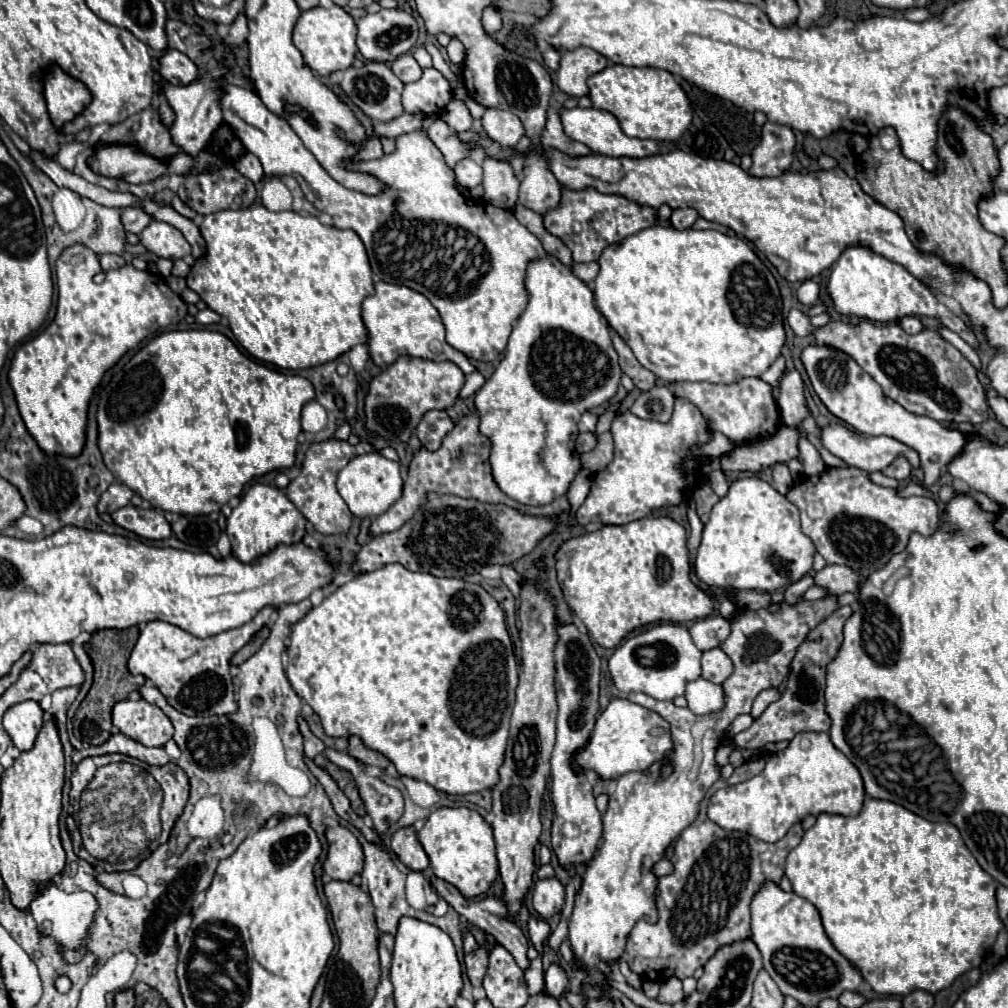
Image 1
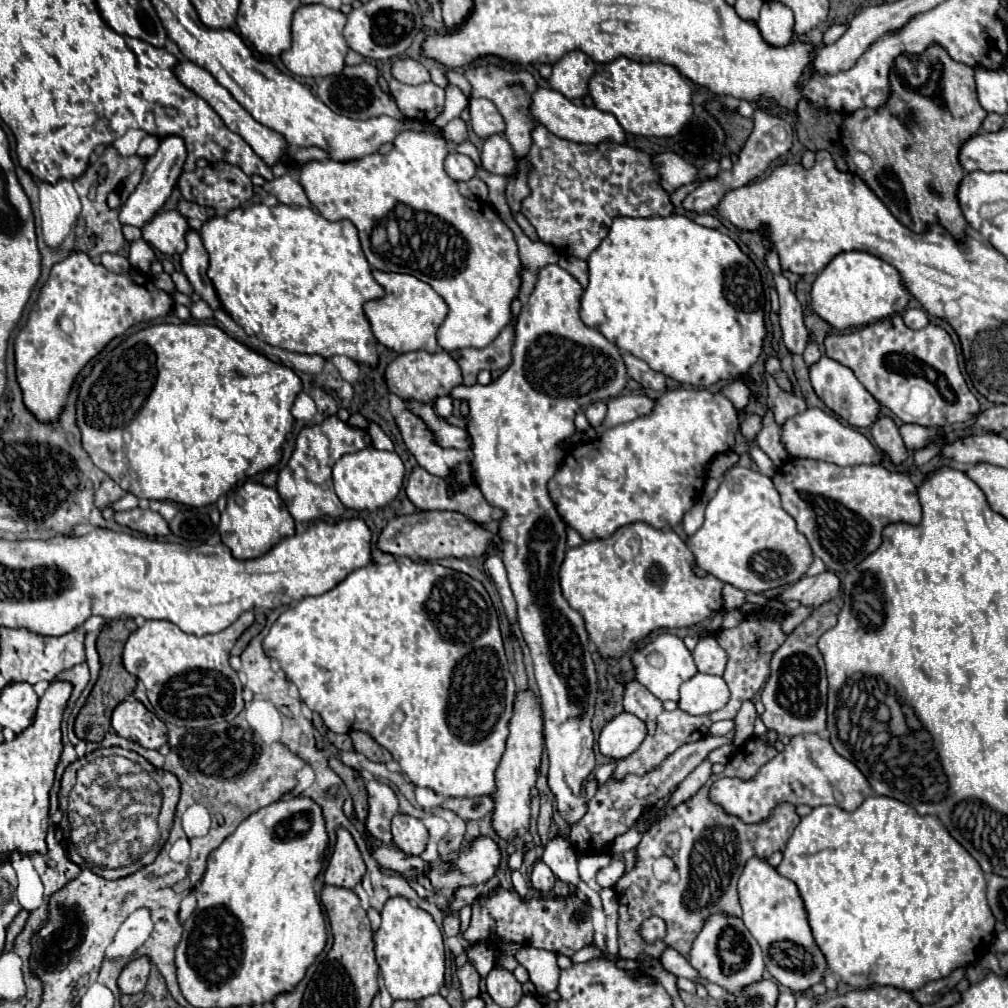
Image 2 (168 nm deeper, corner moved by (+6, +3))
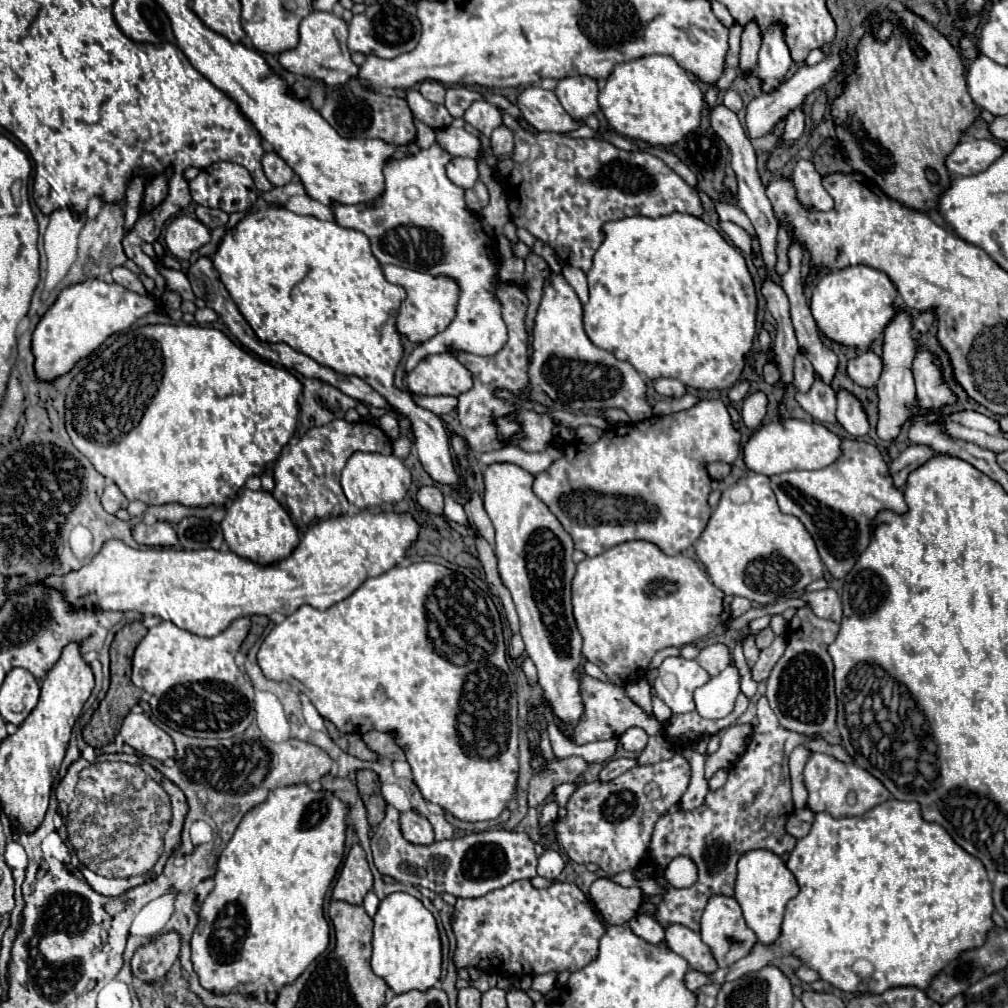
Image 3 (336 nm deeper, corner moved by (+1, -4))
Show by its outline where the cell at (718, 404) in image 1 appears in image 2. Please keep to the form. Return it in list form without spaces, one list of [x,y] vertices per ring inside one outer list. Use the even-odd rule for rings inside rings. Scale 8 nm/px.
[[[742,381],[730,383],[730,385],[724,387],[720,393],[724,393],[724,397],[728,397],[728,399],[736,405],[736,409],[744,409],[746,403],[750,401],[750,397],[752,397],[752,391],[750,391]]]

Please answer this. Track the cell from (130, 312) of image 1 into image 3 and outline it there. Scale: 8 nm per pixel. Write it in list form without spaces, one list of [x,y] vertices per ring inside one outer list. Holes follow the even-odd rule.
[[[99,278],[63,288],[33,332],[31,350],[35,356],[37,380],[57,380],[57,376],[71,372],[79,360],[95,352],[111,334],[131,328],[139,318],[151,312],[161,312],[161,308],[161,300],[151,294],[141,296],[115,282],[107,284]]]

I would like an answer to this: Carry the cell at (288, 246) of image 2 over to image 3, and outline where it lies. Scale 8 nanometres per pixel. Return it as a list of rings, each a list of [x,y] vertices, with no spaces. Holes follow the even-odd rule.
[[[269,206],[265,210],[245,214],[241,222],[227,230],[211,260],[219,272],[221,282],[225,284],[243,318],[255,330],[257,338],[275,344],[285,342],[321,366],[365,380],[387,400],[393,412],[405,416],[411,422],[413,444],[417,446],[419,460],[429,476],[435,482],[449,484],[453,488],[459,486],[459,476],[453,470],[449,454],[449,432],[445,422],[427,408],[416,406],[409,392],[393,384],[395,368],[403,356],[401,334],[395,328],[395,316],[401,300],[405,298],[405,290],[385,280],[363,232],[343,228],[337,222],[323,222],[313,216],[299,216],[289,212],[285,206]]]

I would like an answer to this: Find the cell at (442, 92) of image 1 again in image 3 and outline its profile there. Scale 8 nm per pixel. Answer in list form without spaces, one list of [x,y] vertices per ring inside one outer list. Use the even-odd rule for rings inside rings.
[[[409,88],[405,92],[405,100],[407,100],[413,116],[435,130],[447,128],[453,122],[453,116],[447,112],[447,108],[443,104],[433,104],[425,96],[421,96],[421,92],[417,88]]]

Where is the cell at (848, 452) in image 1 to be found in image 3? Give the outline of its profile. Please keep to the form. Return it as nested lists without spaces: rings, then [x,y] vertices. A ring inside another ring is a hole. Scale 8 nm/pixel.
[[[783,418],[781,422],[769,422],[755,430],[745,444],[743,454],[747,468],[765,476],[789,470],[819,470],[841,458],[841,438],[821,422]]]

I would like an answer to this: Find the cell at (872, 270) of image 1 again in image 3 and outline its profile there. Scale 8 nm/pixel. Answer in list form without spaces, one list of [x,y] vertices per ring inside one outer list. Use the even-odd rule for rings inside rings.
[[[863,264],[847,266],[831,270],[817,282],[811,298],[811,314],[827,338],[863,350],[871,346],[895,316],[895,298],[897,290],[885,272]]]

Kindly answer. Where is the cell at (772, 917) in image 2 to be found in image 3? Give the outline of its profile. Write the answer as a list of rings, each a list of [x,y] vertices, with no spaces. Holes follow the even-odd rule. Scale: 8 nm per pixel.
[[[751,850],[743,854],[737,868],[739,868],[739,874],[737,874],[737,884],[735,884],[735,896],[737,896],[735,900],[739,902],[743,910],[747,926],[757,934],[761,944],[769,946],[777,942],[781,936],[785,904],[799,892],[797,880],[789,872],[789,868],[783,864],[783,860],[769,850]]]

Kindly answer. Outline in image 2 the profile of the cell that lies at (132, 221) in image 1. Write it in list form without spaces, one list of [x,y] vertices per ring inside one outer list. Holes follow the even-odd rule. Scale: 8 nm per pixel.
[[[166,137],[156,155],[152,155],[148,161],[146,161],[146,167],[144,167],[144,175],[142,175],[142,181],[138,183],[136,191],[128,197],[128,201],[122,205],[120,209],[120,221],[122,225],[134,225],[134,227],[144,227],[156,213],[158,209],[166,203],[166,199],[170,197],[180,173],[182,173],[182,165],[186,161],[186,149],[184,149],[184,141],[180,141],[180,137]]]

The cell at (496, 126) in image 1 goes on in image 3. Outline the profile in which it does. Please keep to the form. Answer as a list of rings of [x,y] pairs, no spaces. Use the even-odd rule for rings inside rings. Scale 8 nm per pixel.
[[[485,100],[473,102],[473,104],[467,108],[467,112],[465,112],[463,118],[465,118],[471,126],[475,126],[483,136],[491,136],[491,132],[503,124],[499,110],[497,110],[495,106],[491,106],[491,104],[487,104]]]

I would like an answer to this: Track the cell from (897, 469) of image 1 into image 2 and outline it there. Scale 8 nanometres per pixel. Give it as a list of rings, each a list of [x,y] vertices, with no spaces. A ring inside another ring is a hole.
[[[880,417],[872,425],[872,439],[892,459],[892,463],[902,463],[906,459],[906,447],[894,417]]]

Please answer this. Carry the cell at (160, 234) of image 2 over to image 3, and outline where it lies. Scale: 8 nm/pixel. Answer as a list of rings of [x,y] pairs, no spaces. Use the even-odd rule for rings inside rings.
[[[177,216],[165,228],[165,244],[179,260],[189,260],[193,252],[211,240],[209,230],[195,218]]]

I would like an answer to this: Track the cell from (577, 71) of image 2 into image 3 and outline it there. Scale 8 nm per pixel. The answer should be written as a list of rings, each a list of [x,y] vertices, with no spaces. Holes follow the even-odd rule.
[[[567,76],[559,80],[555,94],[561,106],[579,122],[583,122],[589,114],[595,114],[599,110],[599,86],[597,80],[589,76]]]

